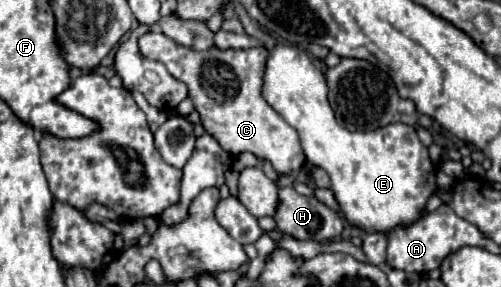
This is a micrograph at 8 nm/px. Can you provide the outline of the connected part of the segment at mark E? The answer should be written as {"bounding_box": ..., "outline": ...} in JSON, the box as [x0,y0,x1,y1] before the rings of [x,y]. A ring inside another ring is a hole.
{"bounding_box":[264,44,436,234],"outline":[[[278,44],[266,64],[264,74],[264,98],[266,102],[300,134],[300,144],[306,160],[312,166],[320,166],[328,172],[334,198],[350,226],[364,232],[388,234],[398,226],[410,226],[426,214],[426,202],[436,192],[436,164],[428,156],[428,148],[418,140],[414,126],[388,124],[370,132],[350,132],[342,128],[328,104],[328,86],[324,74],[312,64],[306,52],[296,46]]]}

